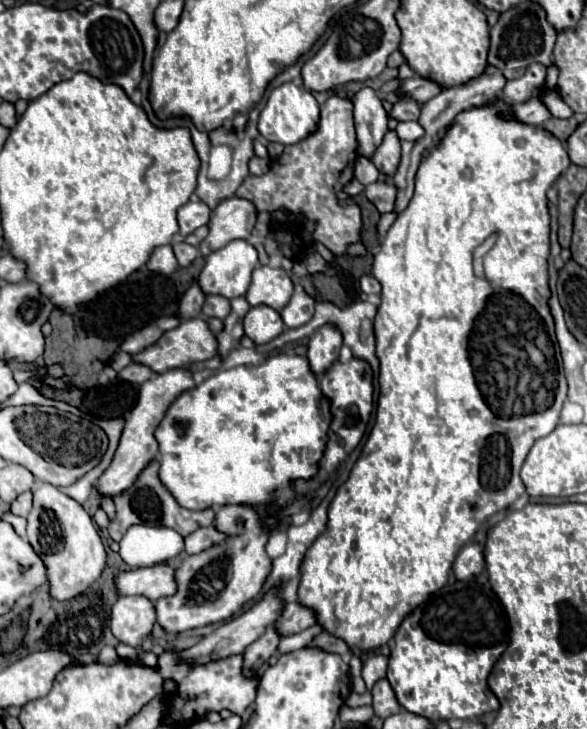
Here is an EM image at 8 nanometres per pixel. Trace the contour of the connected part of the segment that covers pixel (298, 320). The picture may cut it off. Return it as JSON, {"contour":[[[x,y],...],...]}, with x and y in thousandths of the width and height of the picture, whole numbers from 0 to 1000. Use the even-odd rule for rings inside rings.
{"contour":[[[503,391],[496,413],[479,427],[479,438],[492,451],[503,451],[520,446],[533,435],[533,427],[537,427],[537,413],[516,399],[513,391]]]}

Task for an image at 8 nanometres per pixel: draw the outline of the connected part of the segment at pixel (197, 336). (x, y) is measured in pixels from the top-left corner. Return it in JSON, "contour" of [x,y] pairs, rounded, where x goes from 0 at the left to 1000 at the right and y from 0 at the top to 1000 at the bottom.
{"contour":[[[332,435],[322,440],[308,440],[298,451],[284,454],[264,473],[227,487],[227,495],[257,503],[264,512],[281,512],[288,506],[305,506],[305,503],[319,503],[319,501],[336,498],[336,495],[353,495],[366,487],[370,487],[366,457],[356,451],[356,443],[346,435]]]}

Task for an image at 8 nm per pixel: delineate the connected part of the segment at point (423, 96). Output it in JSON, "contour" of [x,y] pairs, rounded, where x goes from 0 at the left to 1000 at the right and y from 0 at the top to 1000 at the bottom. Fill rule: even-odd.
{"contour":[[[707,103],[707,106],[700,106],[700,108],[690,108],[690,111],[683,114],[683,122],[693,125],[693,128],[697,128],[710,141],[717,141],[717,144],[755,125],[751,117],[744,117],[744,114],[738,114],[738,111],[727,111],[727,108],[714,106],[714,103]]]}

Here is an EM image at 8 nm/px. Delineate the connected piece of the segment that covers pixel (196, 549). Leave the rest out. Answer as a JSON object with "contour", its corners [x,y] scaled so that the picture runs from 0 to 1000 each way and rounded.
{"contour":[[[363,720],[349,723],[349,726],[336,726],[332,731],[315,737],[315,759],[329,761],[329,759],[342,759],[349,753],[356,753],[359,748],[380,745],[387,737],[380,731],[373,731]]]}

